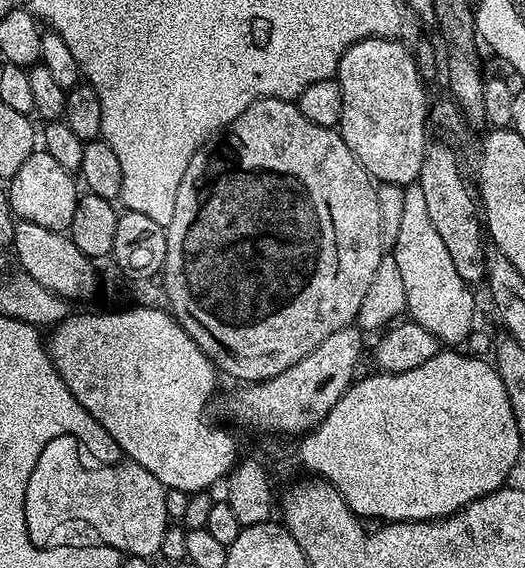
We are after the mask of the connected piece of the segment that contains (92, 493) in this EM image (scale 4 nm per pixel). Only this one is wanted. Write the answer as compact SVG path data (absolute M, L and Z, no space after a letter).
M63 435L57 437L39 455L35 471L27 483L25 496L25 518L31 543L40 549L51 547L91 547L107 545L109 539L100 539L99 519L109 513L113 501L113 487L119 487L115 475L116 465L101 465L88 469L81 462L82 450L76 437Z

